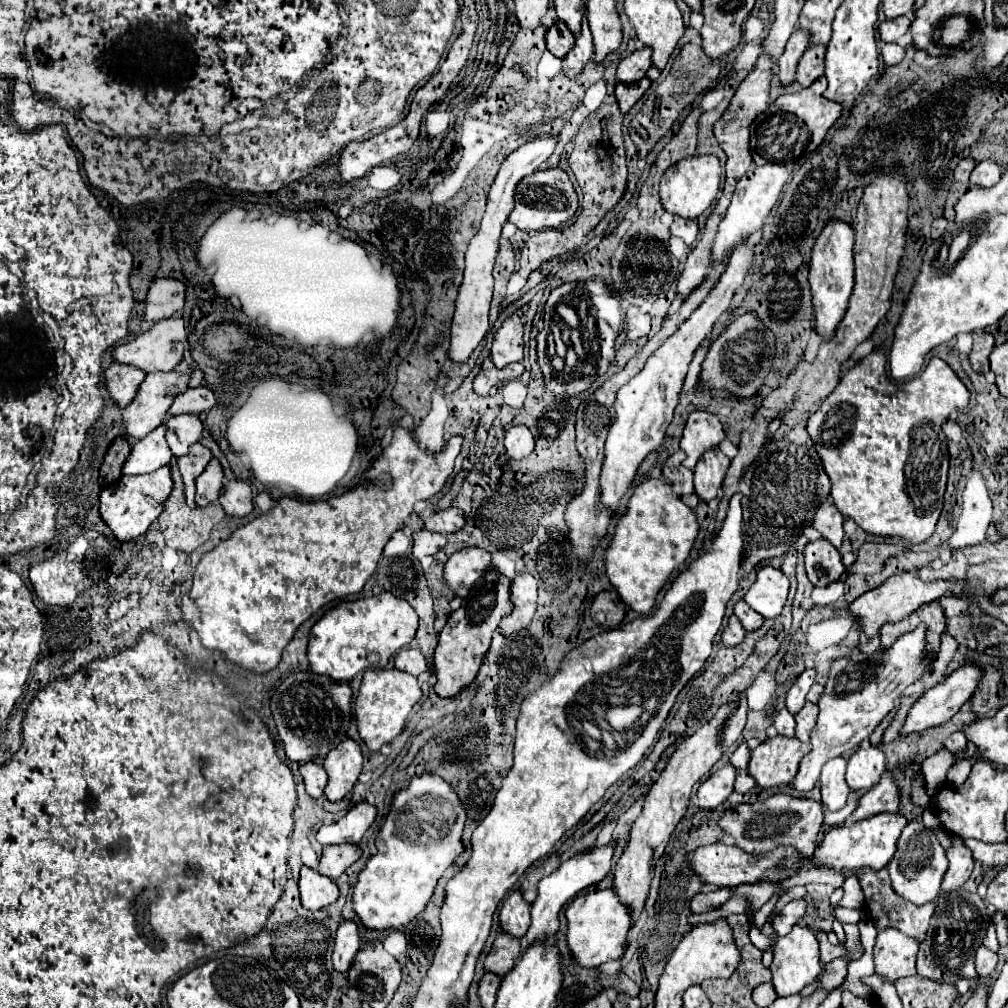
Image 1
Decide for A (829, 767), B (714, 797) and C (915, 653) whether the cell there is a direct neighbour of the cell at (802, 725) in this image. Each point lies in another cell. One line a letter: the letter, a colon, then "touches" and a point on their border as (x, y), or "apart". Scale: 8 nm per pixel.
A: apart
B: apart
C: touches (815, 722)

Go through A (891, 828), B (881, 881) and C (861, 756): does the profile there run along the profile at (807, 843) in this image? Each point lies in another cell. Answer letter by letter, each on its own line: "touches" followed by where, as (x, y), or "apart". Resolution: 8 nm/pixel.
A: touches (813, 851)
B: apart
C: apart

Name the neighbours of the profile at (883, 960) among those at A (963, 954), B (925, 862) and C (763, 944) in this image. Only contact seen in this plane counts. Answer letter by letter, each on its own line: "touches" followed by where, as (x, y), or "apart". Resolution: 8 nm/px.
A: touches (916, 958)
B: apart
C: apart

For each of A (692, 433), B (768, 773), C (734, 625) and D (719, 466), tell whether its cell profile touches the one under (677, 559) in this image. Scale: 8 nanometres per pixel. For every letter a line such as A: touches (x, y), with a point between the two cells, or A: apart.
A: touches (683, 461)
B: apart
C: apart
D: touches (693, 481)

